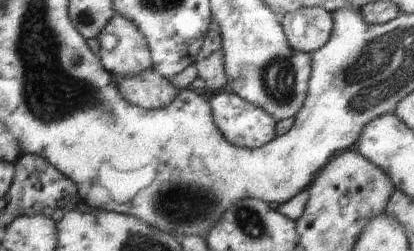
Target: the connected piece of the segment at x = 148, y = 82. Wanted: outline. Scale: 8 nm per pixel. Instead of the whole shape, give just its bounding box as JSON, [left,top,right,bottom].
[114,68,180,109]

